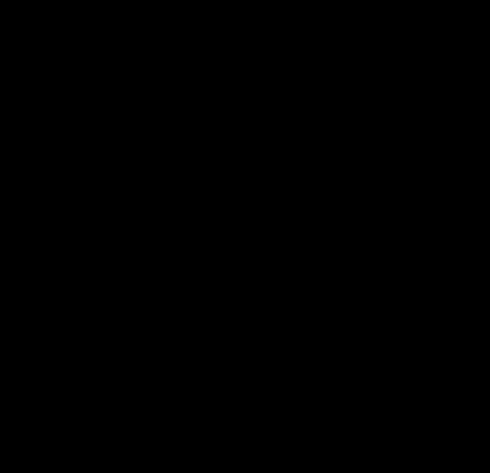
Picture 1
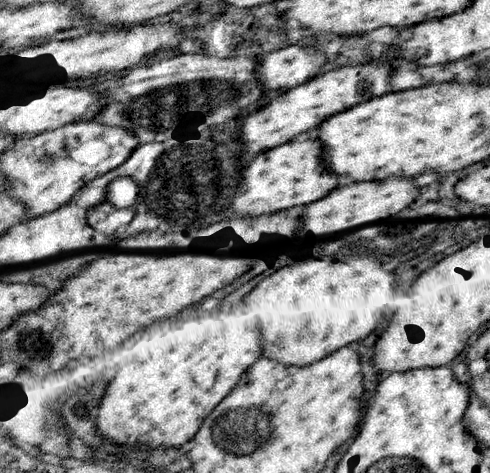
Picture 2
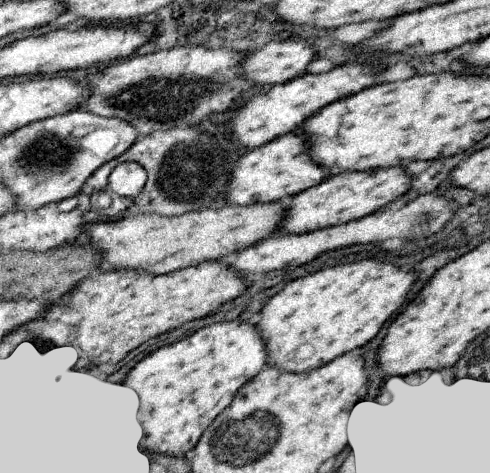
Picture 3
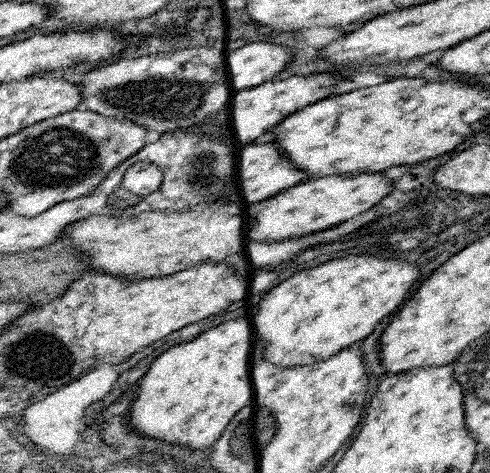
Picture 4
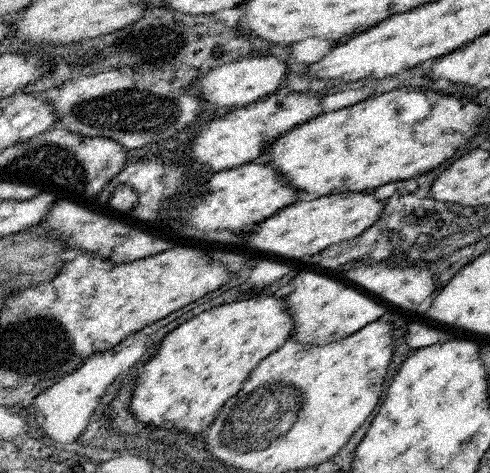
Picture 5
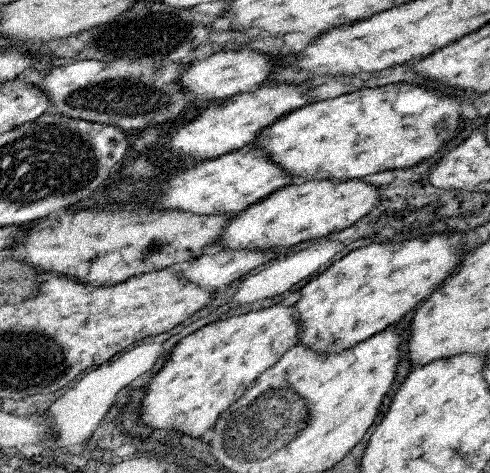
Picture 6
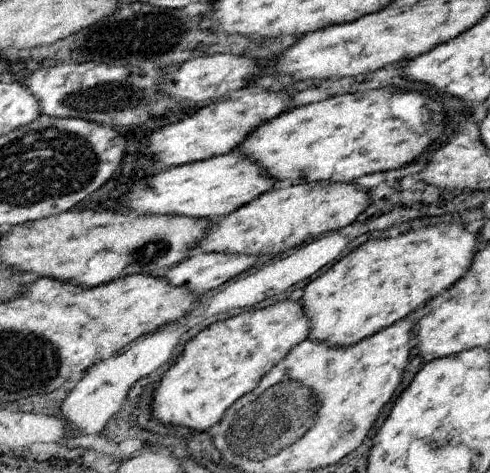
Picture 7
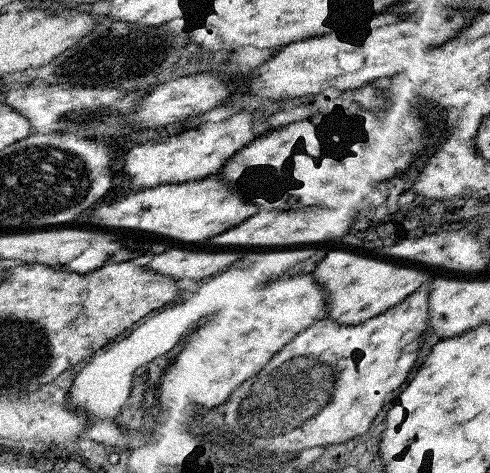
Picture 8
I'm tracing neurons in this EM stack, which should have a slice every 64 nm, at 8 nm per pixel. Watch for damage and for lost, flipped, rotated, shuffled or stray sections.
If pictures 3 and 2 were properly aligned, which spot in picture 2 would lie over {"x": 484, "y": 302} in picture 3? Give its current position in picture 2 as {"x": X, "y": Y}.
{"x": 488, "y": 294}

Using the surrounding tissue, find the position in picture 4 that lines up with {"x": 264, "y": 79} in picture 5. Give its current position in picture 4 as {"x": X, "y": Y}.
{"x": 254, "y": 67}

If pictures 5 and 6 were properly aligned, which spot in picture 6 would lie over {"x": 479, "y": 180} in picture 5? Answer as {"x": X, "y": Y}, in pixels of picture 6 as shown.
{"x": 482, "y": 169}

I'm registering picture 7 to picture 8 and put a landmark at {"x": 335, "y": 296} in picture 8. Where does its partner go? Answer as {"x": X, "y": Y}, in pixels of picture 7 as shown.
{"x": 330, "y": 313}

